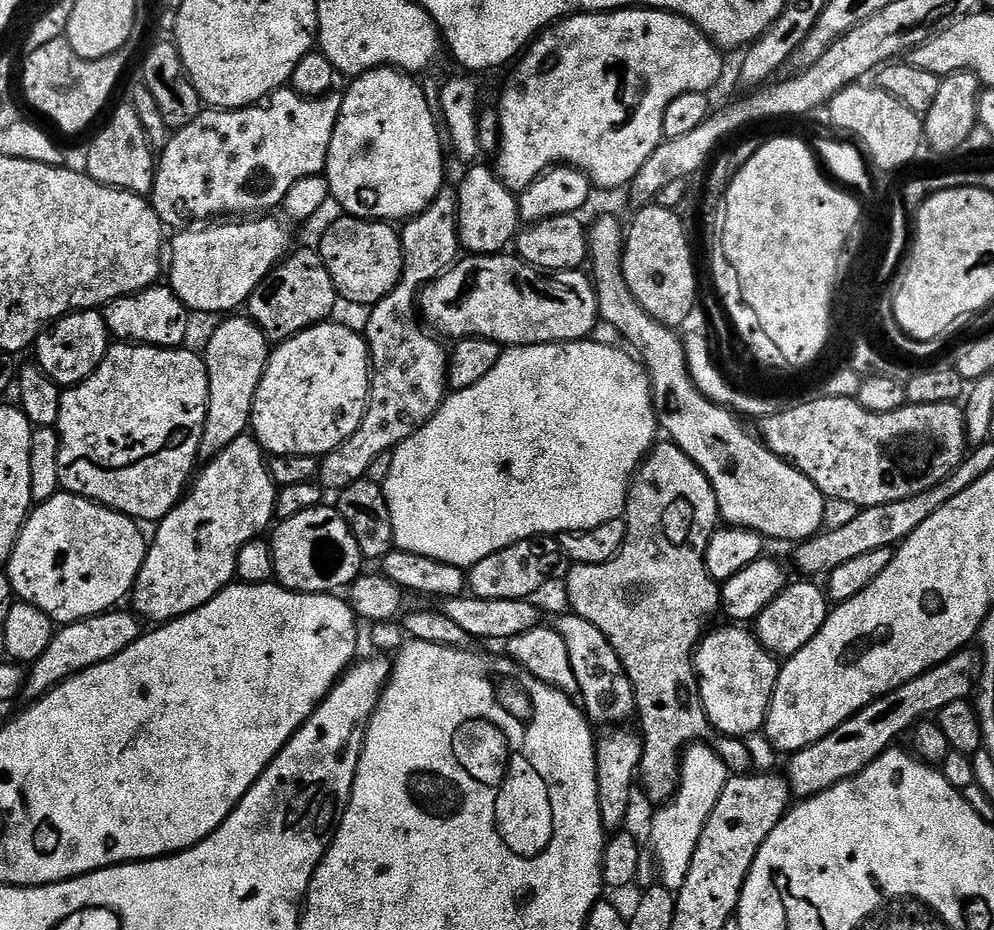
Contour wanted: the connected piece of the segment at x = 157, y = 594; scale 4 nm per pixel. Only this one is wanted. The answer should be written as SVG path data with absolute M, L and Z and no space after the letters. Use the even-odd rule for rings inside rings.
M245 434L230 442L226 450L219 452L203 467L199 469L187 495L170 510L170 514L166 514L164 519L155 525L156 537L153 540L151 537L148 553L142 562L142 570L130 593L130 601L132 600L133 604L131 607L145 621L175 620L177 616L185 616L187 612L193 612L195 608L213 600L223 588L233 583L238 550L242 550L246 542L257 539L263 533L260 531L268 523L273 523L278 485L272 478L264 449L251 435Z

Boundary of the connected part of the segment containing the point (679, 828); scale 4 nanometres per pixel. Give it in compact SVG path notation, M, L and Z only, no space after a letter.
M697 742L684 749L680 761L680 784L671 800L659 805L652 816L652 856L656 859L659 883L663 887L678 890L686 882L702 830L714 806L718 806L718 798L729 779L730 769L711 743Z

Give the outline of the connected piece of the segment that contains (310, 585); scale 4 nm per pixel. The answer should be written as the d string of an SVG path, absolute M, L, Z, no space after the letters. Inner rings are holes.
M321 506L319 508L311 508L310 510L302 510L302 514L294 514L294 518L279 521L279 523L275 525L275 528L277 527L276 533L274 533L273 536L270 536L275 579L281 584L281 586L288 588L292 592L323 592L325 594L336 594L341 591L339 588L347 589L349 585L351 585L352 581L355 580L357 576L361 575L362 568L360 568L360 564L362 565L362 557L360 554L360 547L358 546L358 542L350 530L350 526L342 518L339 507L328 507L329 506Z

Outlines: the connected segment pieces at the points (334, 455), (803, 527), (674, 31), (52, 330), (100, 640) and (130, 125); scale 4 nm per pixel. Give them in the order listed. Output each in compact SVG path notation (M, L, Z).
M455 195L447 196L436 199L425 212L412 217L403 225L404 272L393 292L386 294L386 298L371 305L369 312L372 313L368 316L368 325L362 328L370 353L368 410L365 412L358 430L354 430L354 434L350 434L350 438L346 438L346 442L342 442L334 450L327 452L320 460L318 480L325 489L339 490L350 486L355 480L365 479L367 470L370 469L370 462L373 462L378 454L383 451L393 451L402 441L410 438L440 409L446 399L446 393L449 391L448 358L450 352L447 347L444 349L439 344L441 341L435 335L428 336L429 329L418 319L418 297L425 286L438 279L453 264L457 263L462 252L458 200Z
M601 216L593 219L589 225L588 247L590 268L592 264L593 272L591 272L592 281L596 290L600 320L608 323L618 335L625 336L632 343L631 351L643 364L648 379L652 381L652 398L656 405L659 427L663 431L665 428L668 431L667 439L680 447L706 474L720 507L720 520L725 525L749 528L759 532L769 541L808 540L824 528L826 498L820 493L818 486L814 486L814 482L806 478L806 474L802 474L787 460L778 458L778 454L769 450L755 431L747 432L744 429L745 421L737 413L723 404L715 404L713 400L700 393L698 386L692 381L692 370L690 361L684 353L683 339L668 325L655 320L649 312L644 312L626 283L623 267L623 244L626 232L623 223L620 222L614 216Z
M626 8L614 12L586 12L569 16L555 26L543 31L530 47L519 57L515 65L516 73L508 80L504 88L504 97L500 100L498 115L500 117L500 147L495 157L494 171L503 180L506 187L513 194L527 190L531 184L543 176L553 166L571 166L585 172L593 185L602 189L623 189L631 185L632 179L646 166L646 158L654 154L654 150L664 143L664 119L666 108L687 92L707 93L720 80L724 72L724 60L721 49L717 48L705 32L700 31L697 24L691 24L685 16L678 16L675 12L666 12L654 8Z
M73 310L53 320L34 341L35 363L53 382L61 386L81 384L104 361L110 347L108 323L100 310Z
M109 610L96 616L87 616L84 620L76 620L72 624L63 625L53 635L50 646L38 659L31 661L30 671L26 676L23 695L29 701L37 700L49 689L55 688L75 672L86 670L95 664L114 658L122 650L126 650L142 635L142 620L135 611L120 612Z
M124 104L112 116L112 121L97 134L92 140L92 145L86 148L86 172L93 176L99 184L104 184L108 188L121 188L124 192L135 192L137 196L147 197L151 193L156 181L156 165L158 163L157 153L152 153L152 144L148 141L148 132L144 129L144 124L140 121L140 116L131 108Z

